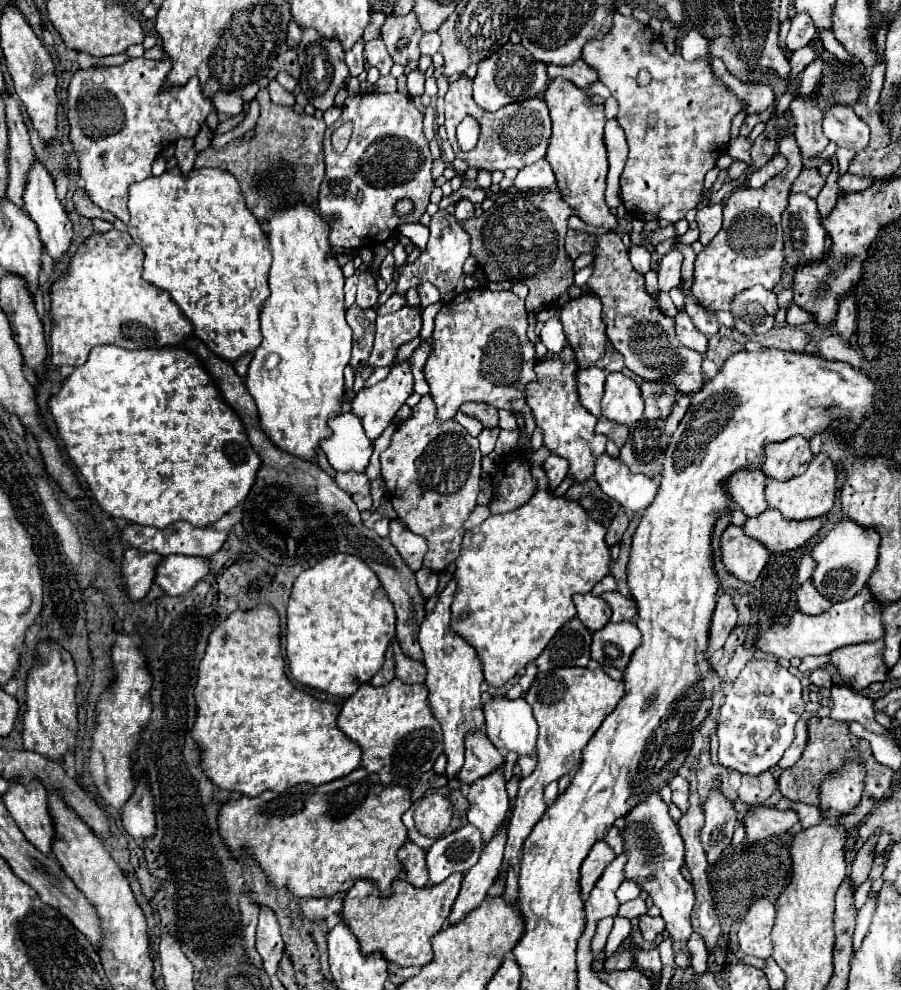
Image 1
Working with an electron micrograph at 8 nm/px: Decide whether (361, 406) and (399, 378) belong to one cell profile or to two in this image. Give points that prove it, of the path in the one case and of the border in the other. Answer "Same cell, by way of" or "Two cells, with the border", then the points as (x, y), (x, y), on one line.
Same cell, by way of (373, 395)

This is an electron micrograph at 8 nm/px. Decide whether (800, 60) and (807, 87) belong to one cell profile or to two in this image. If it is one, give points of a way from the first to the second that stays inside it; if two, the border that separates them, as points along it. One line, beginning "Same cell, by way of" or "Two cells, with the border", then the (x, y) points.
Two cells, with the border (797, 81), (799, 76), (801, 76), (801, 74), (804, 72), (804, 69), (809, 68), (809, 66), (813, 62), (815, 62), (815, 60), (821, 58)

